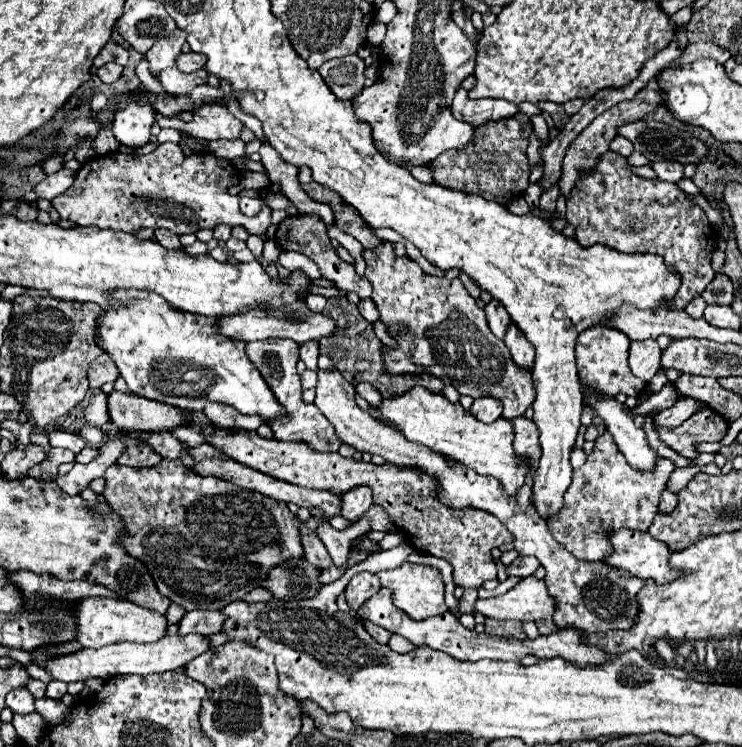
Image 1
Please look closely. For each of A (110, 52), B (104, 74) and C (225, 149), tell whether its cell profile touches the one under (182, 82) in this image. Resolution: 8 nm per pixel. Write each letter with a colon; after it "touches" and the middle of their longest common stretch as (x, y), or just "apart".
A: apart
B: apart
C: apart

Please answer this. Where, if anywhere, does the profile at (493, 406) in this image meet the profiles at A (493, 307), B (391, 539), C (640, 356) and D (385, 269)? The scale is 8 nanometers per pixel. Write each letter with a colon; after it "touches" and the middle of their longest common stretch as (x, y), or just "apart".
A: apart
B: apart
C: apart
D: touches (495, 399)

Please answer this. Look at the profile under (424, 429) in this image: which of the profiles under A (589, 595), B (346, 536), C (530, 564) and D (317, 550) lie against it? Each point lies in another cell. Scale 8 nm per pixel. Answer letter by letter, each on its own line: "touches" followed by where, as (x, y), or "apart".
A: touches (472, 468)
B: apart
C: apart
D: apart

